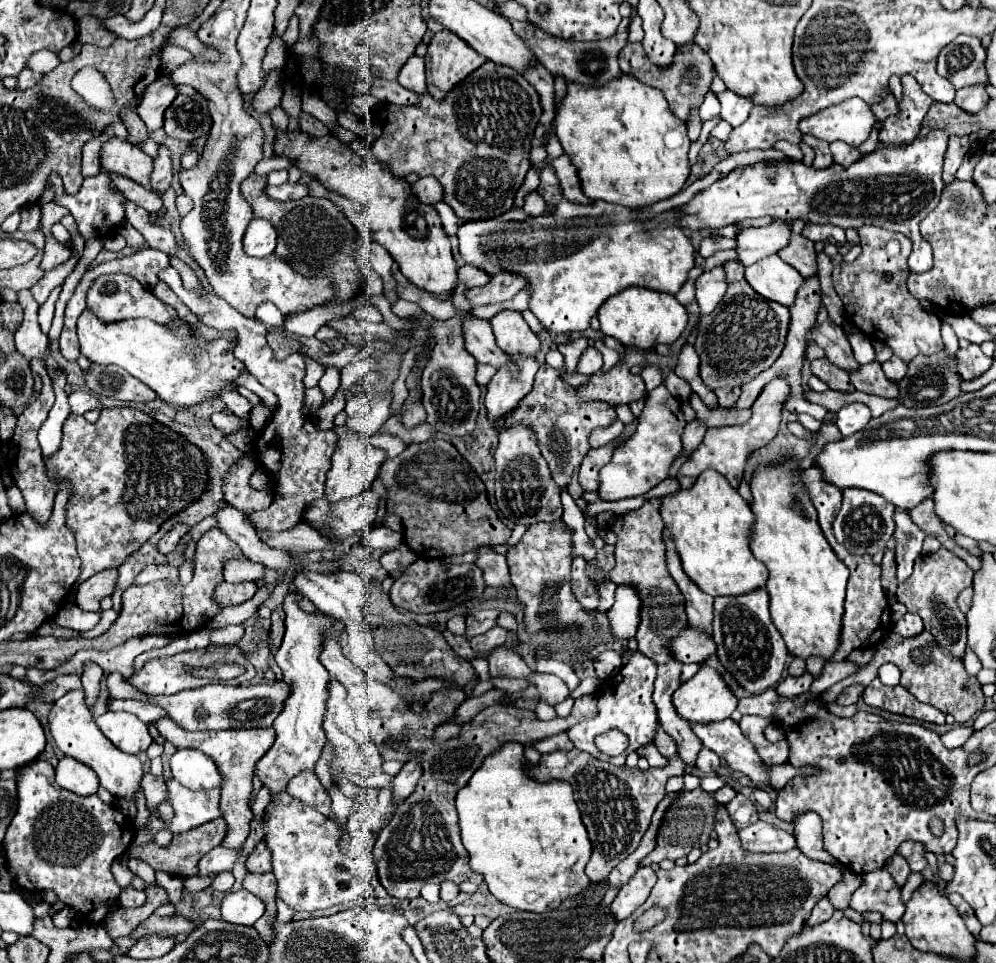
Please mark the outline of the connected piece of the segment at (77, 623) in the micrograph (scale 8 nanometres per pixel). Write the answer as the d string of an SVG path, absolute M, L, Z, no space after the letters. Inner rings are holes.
M64 606L56 618L54 618L60 626L64 628L72 628L76 632L86 632L86 630L92 630L98 620L100 620L100 612L84 612L80 610L78 606Z

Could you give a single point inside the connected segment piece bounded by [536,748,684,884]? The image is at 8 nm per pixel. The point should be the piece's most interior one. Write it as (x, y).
(616, 802)

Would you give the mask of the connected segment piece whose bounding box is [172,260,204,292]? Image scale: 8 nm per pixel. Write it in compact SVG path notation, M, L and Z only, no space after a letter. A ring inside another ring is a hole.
M172 260L172 266L178 270L178 274L182 276L182 280L184 280L184 286L186 288L190 288L190 290L202 290L204 292L204 288L202 288L202 284L198 282L198 278L196 278L196 274L192 272L192 268L188 268L184 262L180 262L180 260Z

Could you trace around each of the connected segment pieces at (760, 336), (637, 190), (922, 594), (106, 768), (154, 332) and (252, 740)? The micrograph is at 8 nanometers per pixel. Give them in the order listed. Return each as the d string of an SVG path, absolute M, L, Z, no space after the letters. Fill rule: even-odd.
M724 262L724 268L728 280L726 298L710 316L700 316L694 344L700 356L700 378L710 390L744 386L756 374L770 368L784 348L790 318L786 306L764 300L752 290L744 280L744 266L740 262Z
M622 74L622 78L612 80L604 88L568 84L568 94L556 108L554 124L564 152L578 168L582 190L592 200L614 202L626 208L646 208L676 196L690 176L690 140L686 136L686 122L672 116L672 110L660 90L638 82L634 76Z
M940 546L938 552L920 556L914 562L912 576L902 582L896 592L898 602L902 602L908 612L918 614L924 620L924 628L932 632L936 642L956 658L964 658L966 648L966 616L958 610L956 598L964 588L972 586L972 576L974 572L964 564L964 560Z
M72 690L68 696L62 696L52 704L50 712L50 732L56 740L56 746L74 760L80 760L82 764L90 766L100 780L100 786L106 788L114 798L124 800L136 800L136 792L140 790L140 782L144 776L144 764L126 752L120 752L102 732L96 728L96 722L84 702L82 690Z
M84 310L78 318L78 338L82 354L104 366L120 366L134 378L150 386L164 402L176 406L200 406L214 398L220 398L224 388L238 388L238 376L246 372L246 366L234 358L234 344L220 338L208 344L198 342L194 336L176 336L166 326L160 326L148 318L122 320L102 324L92 312Z
M162 718L156 722L156 728L160 734L172 742L176 748L196 748L208 754L220 772L224 772L224 786L222 786L222 810L224 810L224 820L228 822L230 830L222 842L222 846L228 848L240 848L244 846L248 832L250 832L250 820L252 820L252 810L248 806L250 794L252 794L252 778L254 778L254 764L268 752L268 748L274 744L276 732L274 728L252 728L252 730L220 730L220 732L188 732L180 728L174 720Z

